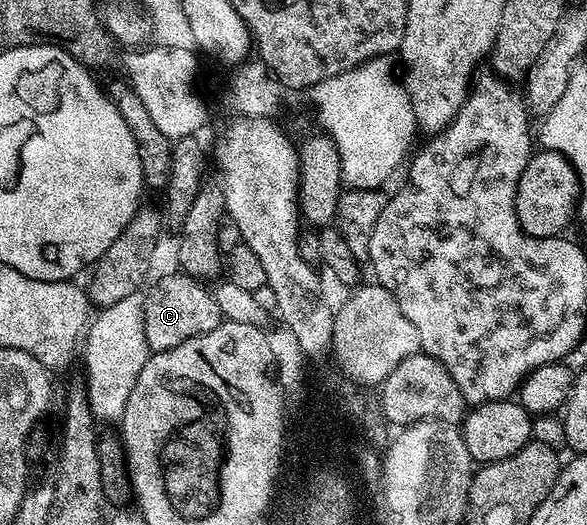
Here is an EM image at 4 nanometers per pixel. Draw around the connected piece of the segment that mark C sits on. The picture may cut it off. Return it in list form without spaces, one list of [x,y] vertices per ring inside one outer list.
[[[164,276],[144,296],[144,330],[146,342],[152,352],[165,352],[174,346],[182,346],[190,338],[198,334],[206,334],[214,330],[214,326],[222,323],[220,308],[216,304],[215,295],[208,292],[203,283],[190,276]]]

